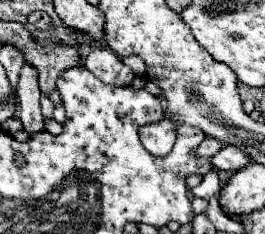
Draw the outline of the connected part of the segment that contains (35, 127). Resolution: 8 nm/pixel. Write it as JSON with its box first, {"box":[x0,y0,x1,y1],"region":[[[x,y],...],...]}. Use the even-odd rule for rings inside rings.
{"box":[16,64,44,134],"region":[[[24,64],[20,72],[20,82],[16,88],[18,94],[18,118],[24,124],[24,130],[28,134],[44,132],[44,116],[40,110],[40,88],[38,88],[38,74],[36,68],[30,64]]]}

